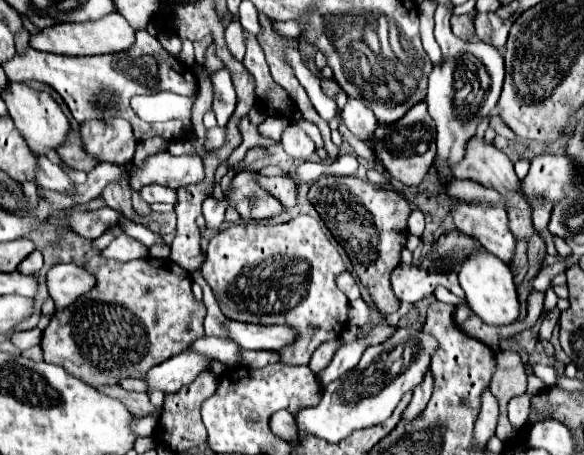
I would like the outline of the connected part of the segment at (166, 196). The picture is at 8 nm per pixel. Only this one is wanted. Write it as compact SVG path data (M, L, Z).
M158 183L146 185L146 187L140 191L140 195L142 195L142 199L148 201L150 205L152 205L152 203L172 203L172 205L176 205L176 201L178 201L176 189L166 187L166 185L158 185Z

